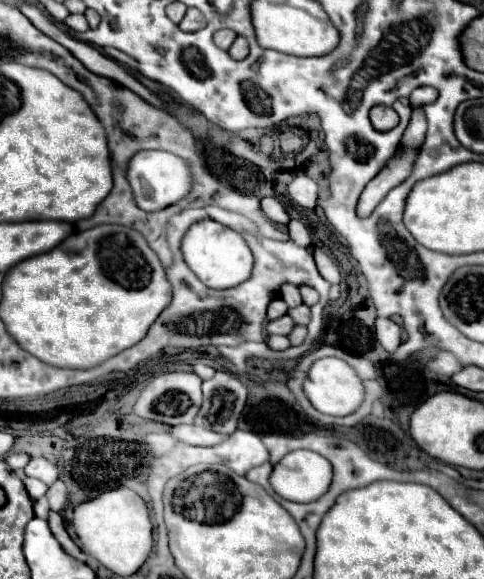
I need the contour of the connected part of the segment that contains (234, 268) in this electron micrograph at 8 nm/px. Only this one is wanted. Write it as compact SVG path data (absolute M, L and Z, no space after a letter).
M201 219L185 231L181 239L181 253L187 267L199 277L201 283L205 283L211 289L235 287L241 281L245 281L253 269L253 257L243 237L213 219Z

